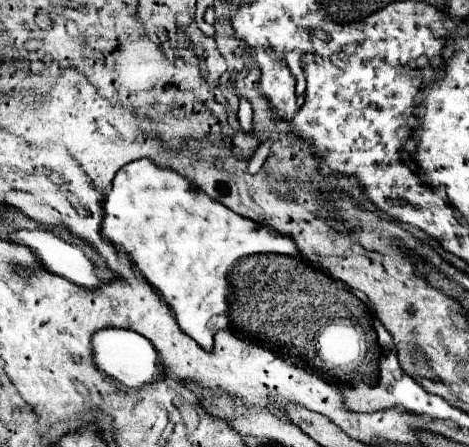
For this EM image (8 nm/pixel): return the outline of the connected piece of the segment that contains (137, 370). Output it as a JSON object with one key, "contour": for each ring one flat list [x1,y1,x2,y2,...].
{"contour":[[105,329,93,335,93,355,97,367,111,379,127,385,127,387,141,387,153,383,163,377,159,357,155,347,135,331,129,329]]}

